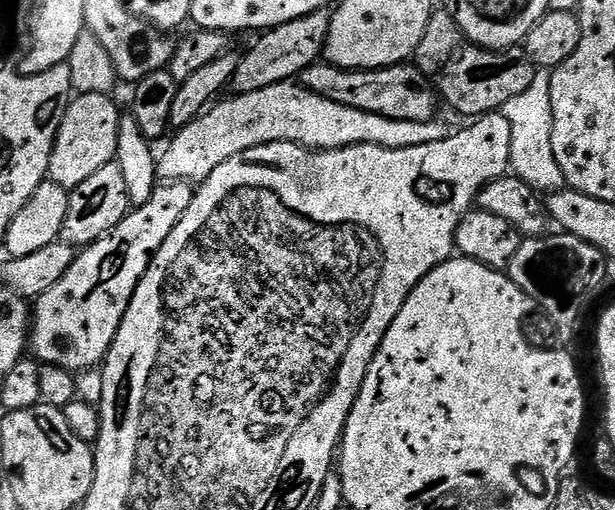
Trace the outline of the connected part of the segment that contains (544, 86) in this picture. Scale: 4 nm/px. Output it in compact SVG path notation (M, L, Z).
M539 67L530 86L519 96L508 100L500 112L506 116L511 130L511 173L528 183L537 193L556 193L565 189L567 182L562 168L555 159L553 146L553 105L550 104L552 70Z

